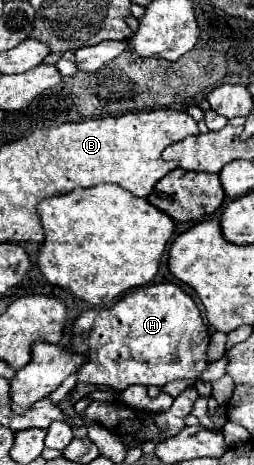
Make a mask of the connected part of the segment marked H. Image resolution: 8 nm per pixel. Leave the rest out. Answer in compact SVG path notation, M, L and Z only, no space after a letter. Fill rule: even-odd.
M161 282L145 288L137 288L125 294L117 304L105 310L87 310L73 324L71 344L77 352L89 356L79 368L77 378L85 384L105 384L117 390L125 390L131 384L163 386L179 378L199 378L207 368L205 350L209 344L209 330L199 314L197 304L177 284Z

